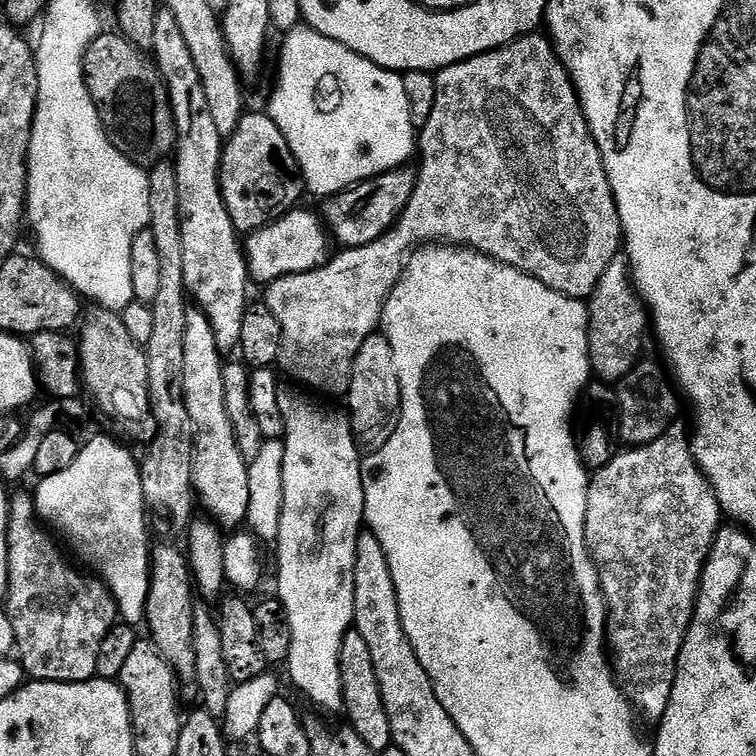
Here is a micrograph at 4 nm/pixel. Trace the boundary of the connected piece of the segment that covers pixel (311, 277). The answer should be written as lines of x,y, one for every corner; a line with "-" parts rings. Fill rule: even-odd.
533,34
523,36
514,42
510,42
501,48
495,48
489,52
478,54
469,60
458,62
454,66
446,66
435,73
436,97
434,98
434,111
430,114
430,122
426,122
424,128
418,132
418,171
414,194
406,206
406,210
396,221
395,228
389,230
382,238
370,242
370,246
358,246
357,248
345,248
337,251
320,268
300,274
290,274
272,281
267,285
266,303
274,318
278,318
278,326
282,326
282,346
280,347
279,367
289,372
296,381
305,389
317,388
328,396
343,397
350,386
354,358
358,350
362,350
362,342
370,338
381,327
384,315
384,304
388,296
394,290
396,283
410,259
410,253
417,246
427,245
429,242
447,242
452,246
467,246
475,251
484,253
494,260
501,260
512,268
522,270
528,276
532,276
538,282
550,286
550,290
561,292
563,296
569,296
575,300
587,301
591,296
594,286
598,286
598,278
606,271
606,266
614,257
622,252
622,229
620,227
620,215
616,199
610,186
610,178
606,174
604,159
600,148
596,145
596,139
592,137
590,126
584,117
584,111
580,105
580,96
572,84
570,74
566,66
561,62
560,55
547,35

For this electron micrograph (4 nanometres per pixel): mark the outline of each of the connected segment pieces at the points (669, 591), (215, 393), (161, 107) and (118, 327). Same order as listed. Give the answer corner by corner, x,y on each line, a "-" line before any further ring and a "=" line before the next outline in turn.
677,422
668,428
666,434
656,438
654,442
643,444
637,448
617,451
611,462
606,466
595,469
594,475
588,482
588,497
586,498
586,518
584,529
586,530
586,546
592,555
594,566
598,570
600,589
604,595
604,601
608,607
608,639
606,641
607,651
610,653
612,670
616,673
616,681
624,692
624,697
631,702
633,709
641,717
644,716
652,722
659,720
666,714
666,706
670,706
670,690
674,690
674,678
678,666
678,654
682,642
686,638
686,630
692,621
692,615
696,609
696,598
700,594
700,579
704,563
708,561
708,555
712,544
716,541
716,533
721,531
722,513
720,503
716,497
715,490
710,482
702,474
702,470
696,465
696,459
692,456
692,441
690,432
=
192,306
186,314
186,334
182,338
182,386
186,394
186,410
190,418
194,418
196,427
196,449
194,450
194,474
192,487
196,489
199,503
204,504
203,511
215,520
224,530
236,530
247,521
250,510
250,474
248,463
239,453
235,440
234,426
227,414
225,387
222,382
223,368
226,363
220,347
214,342
214,326
210,326
210,318
202,309
=
101,31
100,36
90,42
84,59
84,81
90,90
90,98
100,111
101,120
110,129
112,145
137,164
151,166
169,159
176,151
176,119
172,113
172,100
168,97
168,85
147,51
137,48
123,34
113,32
=
99,306
83,317
79,329
80,370
82,384
96,404
108,416
117,416
128,424
140,424
152,414
150,406
150,366
146,362
145,345
130,338
123,315

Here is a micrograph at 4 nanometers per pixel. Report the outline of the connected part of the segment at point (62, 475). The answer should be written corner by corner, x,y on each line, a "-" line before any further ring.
96,436
87,445
86,443
81,447
78,458
74,458
74,462
70,462
70,466
66,466
66,470
58,470
58,474
50,474
43,477
39,481
36,492
34,491
34,499
36,502
37,517
49,529
61,532
66,539
72,543
72,548
89,564
91,571
95,573
99,579
104,581
104,584
112,592
112,597
116,600
118,609
118,616
123,623
133,626
140,626
144,624
144,615
146,614
146,598
150,594
150,574
152,573
152,553
150,551
150,543
148,544
148,528
150,532
150,520
146,515
144,506
144,495
142,494
142,478
140,477
140,466
137,457
132,457
132,452
128,448
123,448
116,440
111,440
108,436

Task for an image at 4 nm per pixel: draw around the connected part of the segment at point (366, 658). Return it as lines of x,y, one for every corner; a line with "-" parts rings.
350,630
342,638
340,651
340,673
342,674
342,694
344,695
343,715
348,716
347,723
356,731
358,738
370,746
377,754
393,747
390,718
382,702
382,690
378,674
374,674
374,661
370,658
370,646
362,639
362,634

